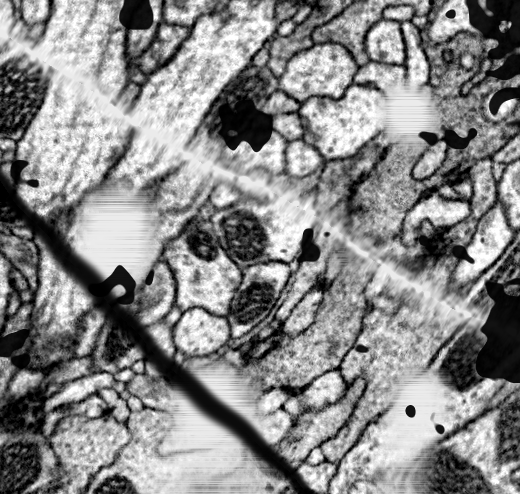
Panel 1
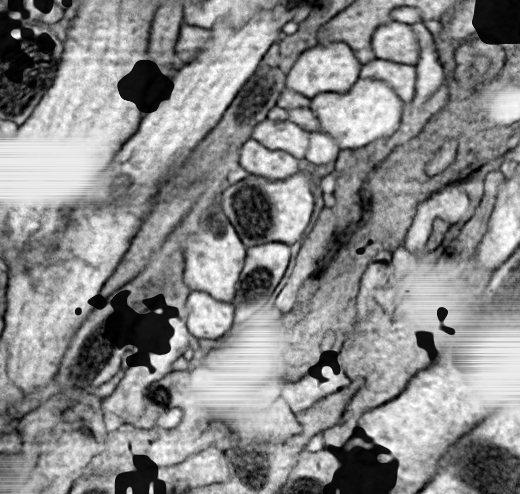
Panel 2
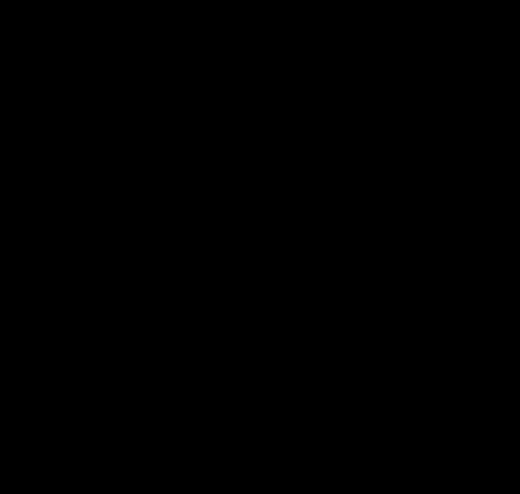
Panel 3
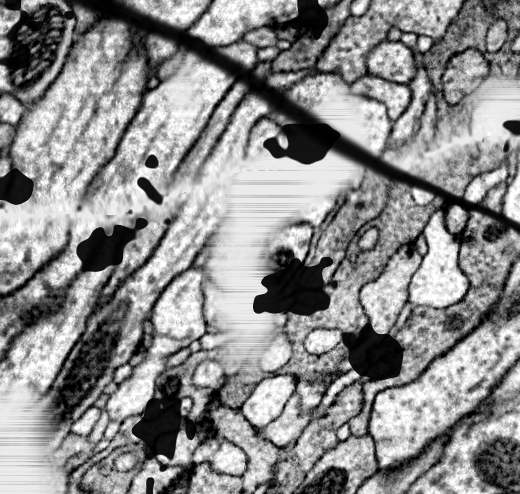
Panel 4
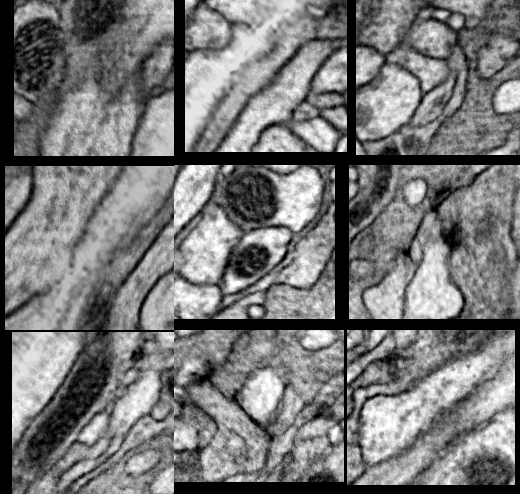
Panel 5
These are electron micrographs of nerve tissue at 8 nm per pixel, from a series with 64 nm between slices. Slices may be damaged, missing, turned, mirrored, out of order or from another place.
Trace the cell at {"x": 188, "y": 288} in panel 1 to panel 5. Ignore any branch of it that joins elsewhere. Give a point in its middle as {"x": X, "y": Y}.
{"x": 206, "y": 248}

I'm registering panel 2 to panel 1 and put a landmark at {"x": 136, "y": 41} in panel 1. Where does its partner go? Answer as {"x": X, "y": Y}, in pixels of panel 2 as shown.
{"x": 159, "y": 39}

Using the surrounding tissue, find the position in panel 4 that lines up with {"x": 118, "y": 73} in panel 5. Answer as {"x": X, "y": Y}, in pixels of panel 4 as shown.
{"x": 119, "y": 63}

